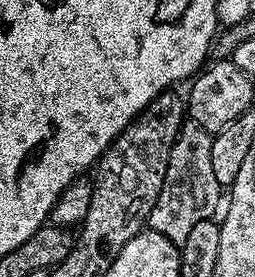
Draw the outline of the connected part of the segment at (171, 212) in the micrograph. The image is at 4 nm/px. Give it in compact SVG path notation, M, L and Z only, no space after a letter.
M196 124L182 129L171 148L163 188L155 200L155 208L151 208L149 213L148 229L167 236L167 240L174 242L178 248L187 240L191 228L199 221L212 219L217 205L219 210L223 202L223 188L215 180L215 172L211 169L212 143L210 131L202 130Z

